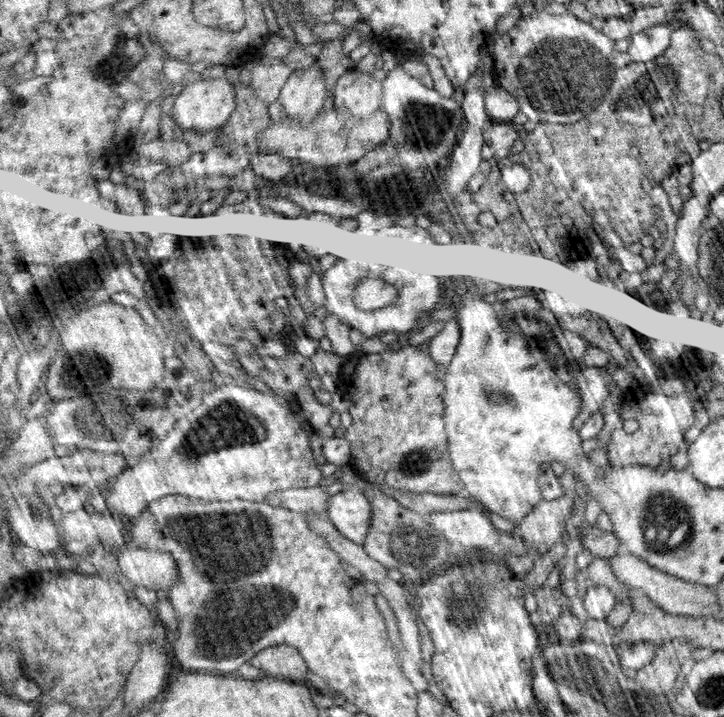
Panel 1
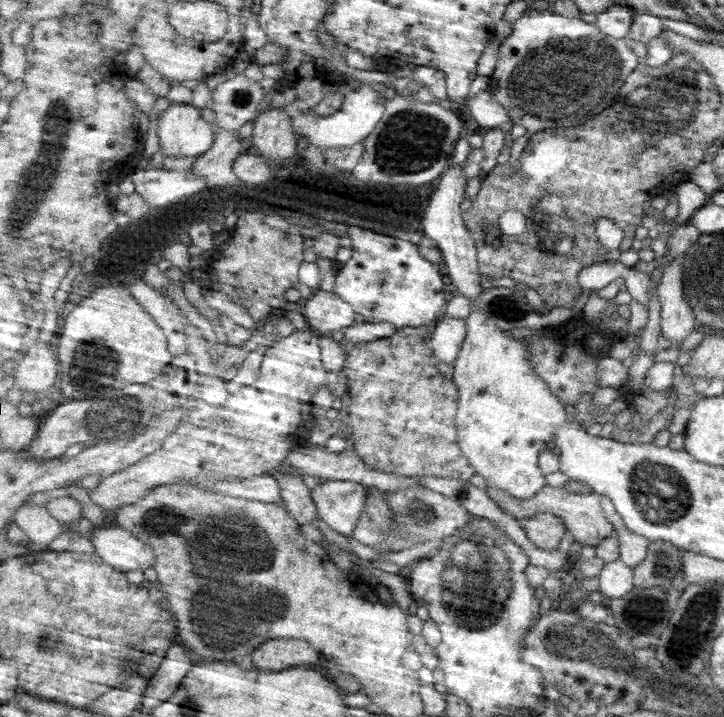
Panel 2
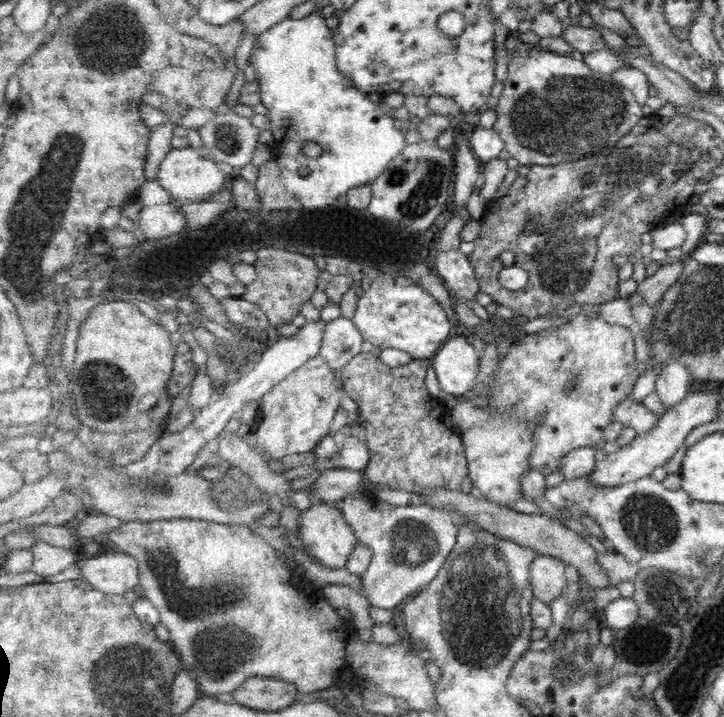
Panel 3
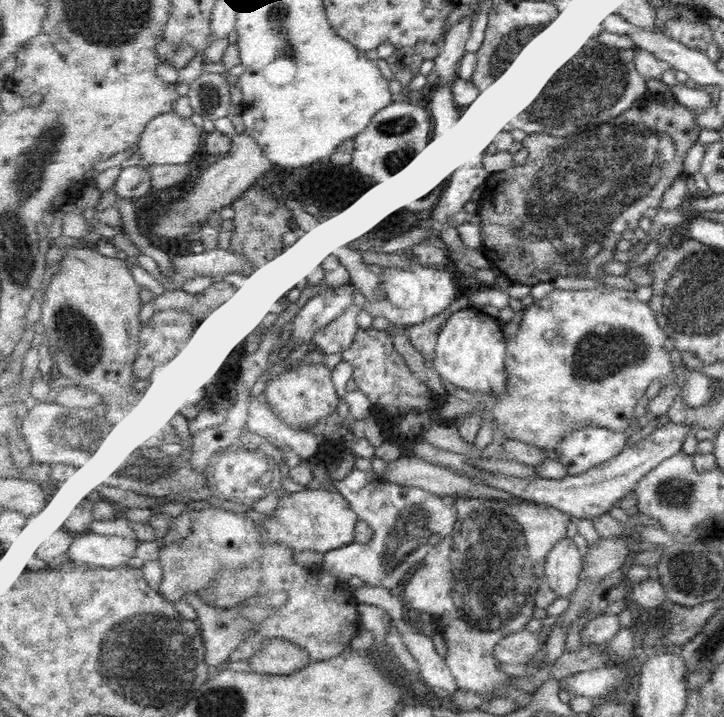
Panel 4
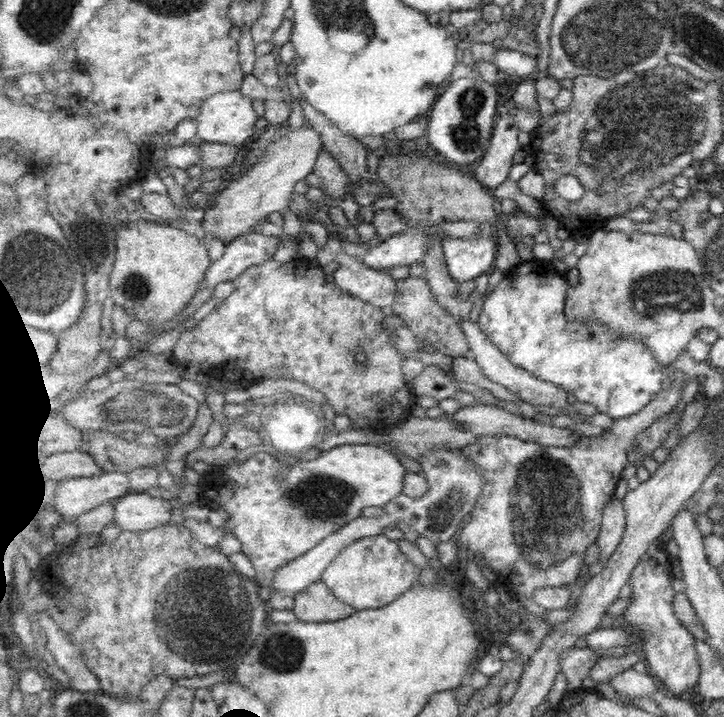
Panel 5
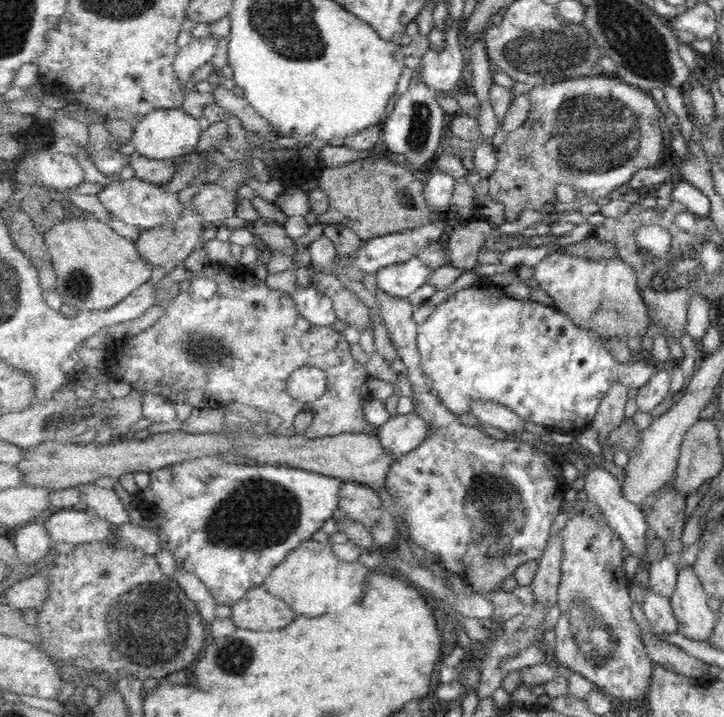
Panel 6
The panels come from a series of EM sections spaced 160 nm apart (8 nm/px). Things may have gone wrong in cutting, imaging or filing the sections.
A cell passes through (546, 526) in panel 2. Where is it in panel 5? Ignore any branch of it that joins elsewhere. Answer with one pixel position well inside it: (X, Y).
(615, 523)

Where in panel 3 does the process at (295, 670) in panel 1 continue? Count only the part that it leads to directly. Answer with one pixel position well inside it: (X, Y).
(264, 694)

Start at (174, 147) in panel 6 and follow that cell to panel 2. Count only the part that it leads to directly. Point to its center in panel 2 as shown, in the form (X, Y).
(185, 132)

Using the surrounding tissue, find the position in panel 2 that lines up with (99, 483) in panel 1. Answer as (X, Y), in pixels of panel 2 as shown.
(102, 477)

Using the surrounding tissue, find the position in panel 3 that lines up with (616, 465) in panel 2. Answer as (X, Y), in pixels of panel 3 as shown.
(609, 502)

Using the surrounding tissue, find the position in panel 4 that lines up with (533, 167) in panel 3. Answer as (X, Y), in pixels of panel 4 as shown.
(538, 142)

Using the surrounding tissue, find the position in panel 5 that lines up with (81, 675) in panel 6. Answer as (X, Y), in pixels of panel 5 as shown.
(138, 665)

